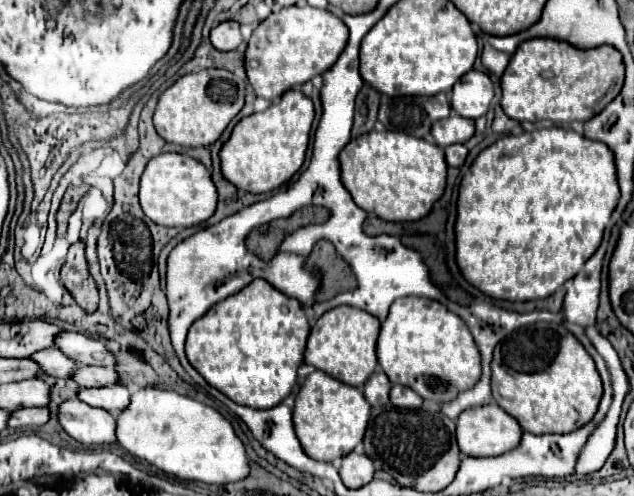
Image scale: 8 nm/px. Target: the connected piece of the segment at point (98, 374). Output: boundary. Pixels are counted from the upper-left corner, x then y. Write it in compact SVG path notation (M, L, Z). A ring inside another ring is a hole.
M79 366L77 372L73 372L73 382L77 382L83 388L99 388L99 386L111 386L117 384L117 374L113 368L101 368L101 366Z

